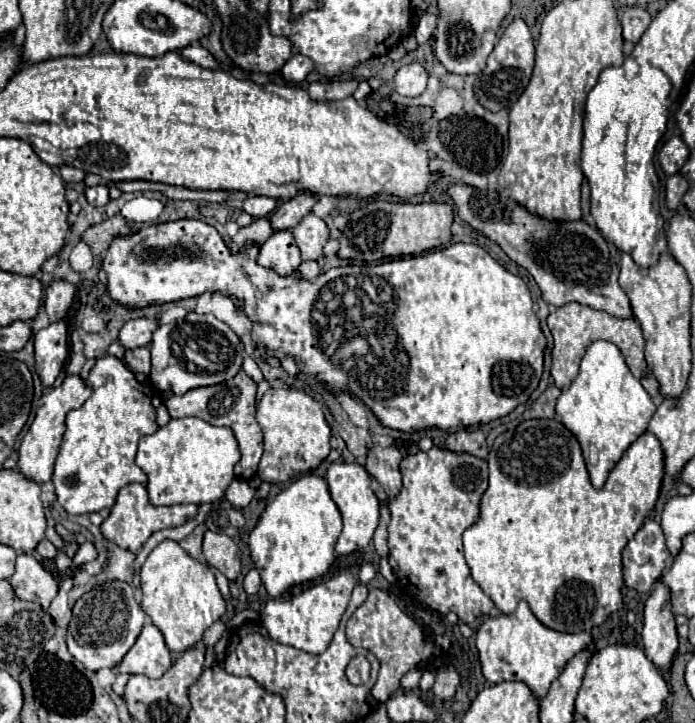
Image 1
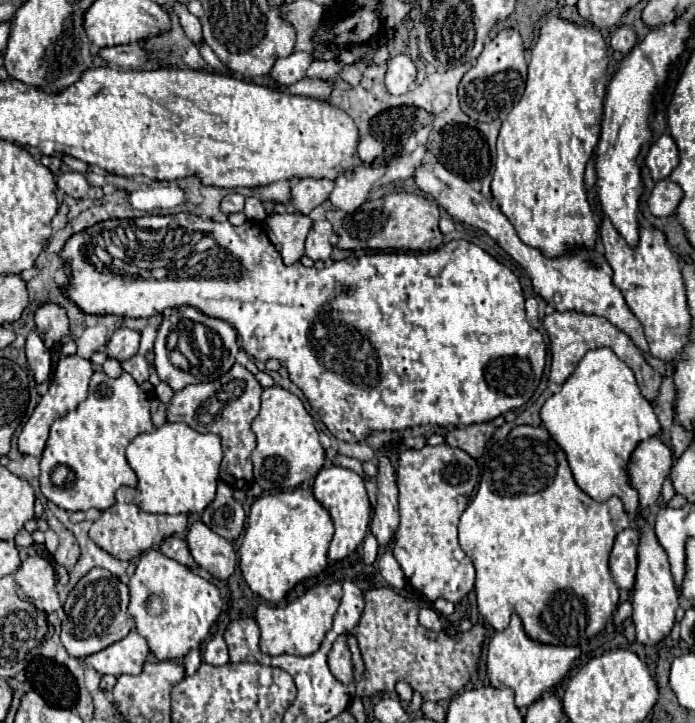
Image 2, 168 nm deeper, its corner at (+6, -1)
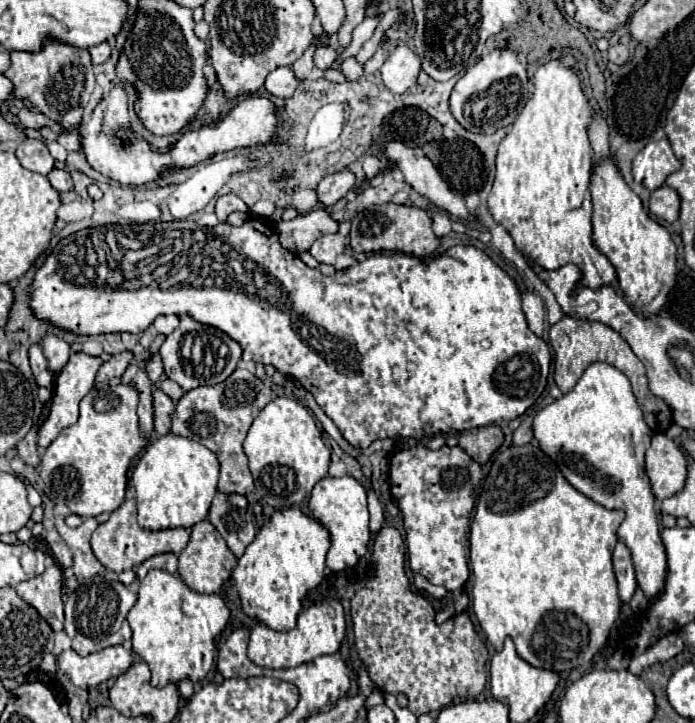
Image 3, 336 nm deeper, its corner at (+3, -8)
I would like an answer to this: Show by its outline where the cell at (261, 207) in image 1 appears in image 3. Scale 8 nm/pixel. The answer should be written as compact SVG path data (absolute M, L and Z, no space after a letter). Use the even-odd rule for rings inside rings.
M222 195L222 197L218 197L216 217L218 217L220 221L226 221L226 217L228 217L230 213L234 213L234 211L248 213L250 209L248 209L248 205L246 205L240 197L236 197L236 195Z

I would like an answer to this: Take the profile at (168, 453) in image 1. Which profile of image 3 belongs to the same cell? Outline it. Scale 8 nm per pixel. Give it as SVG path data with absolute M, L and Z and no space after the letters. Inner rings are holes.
M170 433L154 439L138 459L132 473L138 501L138 523L144 529L158 531L192 527L198 521L204 521L212 499L218 493L218 471L218 457L196 441Z

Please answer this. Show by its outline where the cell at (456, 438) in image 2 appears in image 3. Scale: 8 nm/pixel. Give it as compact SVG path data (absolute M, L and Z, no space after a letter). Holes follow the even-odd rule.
M488 425L488 427L470 429L470 431L460 433L458 447L462 447L462 451L466 451L476 463L482 465L502 445L502 441L504 441L504 433L500 431L500 427Z

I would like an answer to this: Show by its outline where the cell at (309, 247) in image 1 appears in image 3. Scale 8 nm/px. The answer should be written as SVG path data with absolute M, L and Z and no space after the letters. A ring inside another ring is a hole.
M340 233L322 235L322 237L316 239L314 245L310 247L310 255L312 255L318 263L334 265L336 257L346 249L346 245L348 245L348 239L342 237Z

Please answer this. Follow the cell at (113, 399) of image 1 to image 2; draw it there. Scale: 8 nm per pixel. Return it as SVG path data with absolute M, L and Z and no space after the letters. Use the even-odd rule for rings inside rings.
M95 372L89 382L87 400L81 402L73 412L55 420L51 426L47 446L41 454L39 484L41 484L43 496L67 512L89 510L89 508L107 510L109 506L113 506L115 492L121 486L135 486L137 484L137 476L125 458L125 448L129 446L129 442L137 434L151 432L153 428L155 426L149 416L149 398L127 372L123 372L119 378L109 378L103 372L101 374Z

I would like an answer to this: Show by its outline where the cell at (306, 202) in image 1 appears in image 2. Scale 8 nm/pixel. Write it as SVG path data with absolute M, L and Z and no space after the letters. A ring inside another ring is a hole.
M301 178L291 184L291 202L301 214L309 214L315 206L323 204L329 198L333 186L335 180Z

